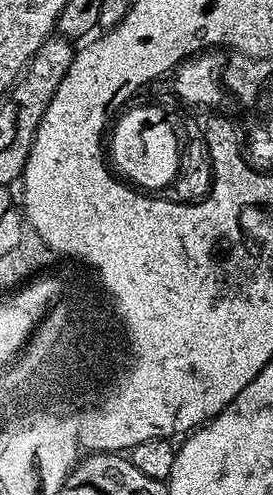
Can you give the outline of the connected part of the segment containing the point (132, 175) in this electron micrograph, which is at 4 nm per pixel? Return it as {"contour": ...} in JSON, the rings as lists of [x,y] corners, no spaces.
{"contour":[[[131,102],[128,118],[116,118],[114,122],[114,164],[120,170],[117,178],[132,194],[144,196],[167,189],[184,174],[181,166],[193,154],[188,134],[170,121],[168,113],[158,108],[145,108],[140,102]]]}

